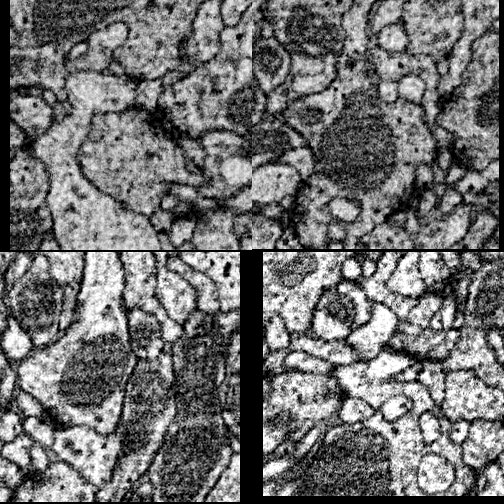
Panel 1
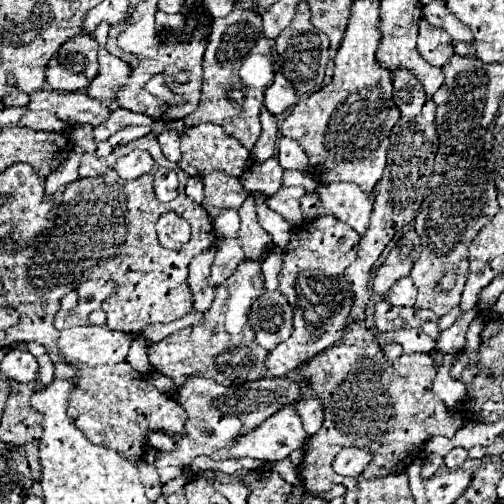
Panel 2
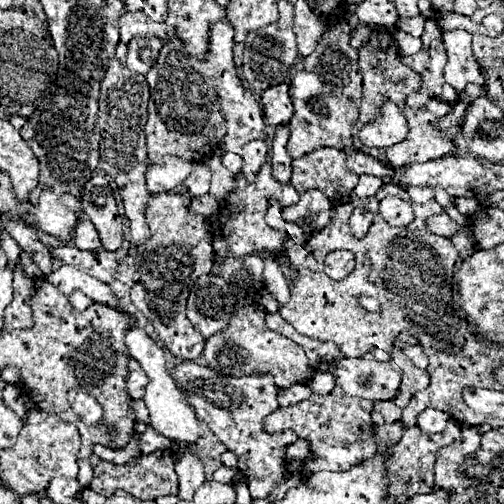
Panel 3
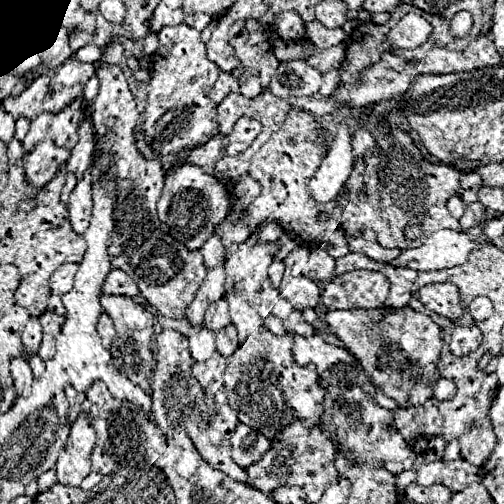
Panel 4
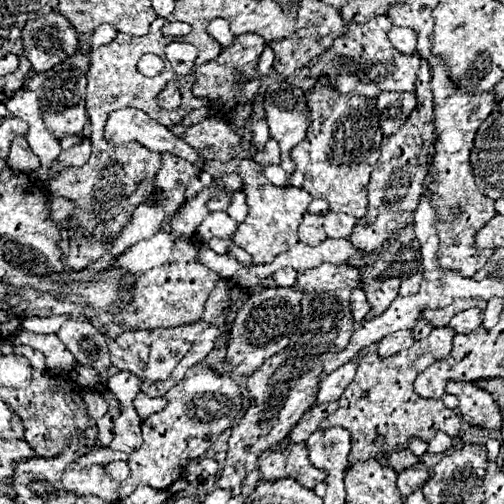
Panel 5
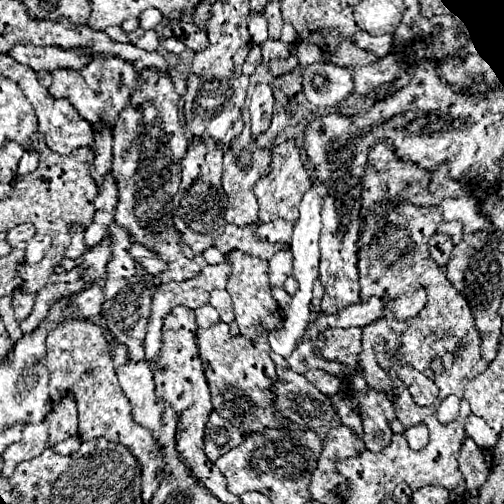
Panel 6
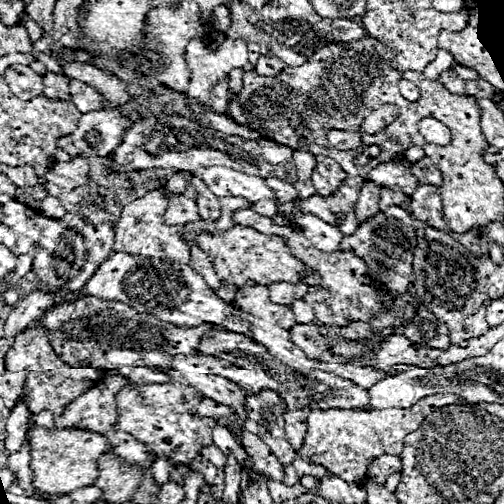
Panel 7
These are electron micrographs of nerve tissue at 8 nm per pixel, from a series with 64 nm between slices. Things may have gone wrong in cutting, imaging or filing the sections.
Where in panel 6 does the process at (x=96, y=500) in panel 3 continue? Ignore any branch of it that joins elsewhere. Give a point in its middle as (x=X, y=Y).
(x=0, y=24)

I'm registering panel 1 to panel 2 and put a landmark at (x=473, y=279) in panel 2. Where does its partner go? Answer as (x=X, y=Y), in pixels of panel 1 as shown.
(x=467, y=23)

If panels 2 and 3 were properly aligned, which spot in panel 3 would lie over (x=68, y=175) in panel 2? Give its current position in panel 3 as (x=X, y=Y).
(x=456, y=241)

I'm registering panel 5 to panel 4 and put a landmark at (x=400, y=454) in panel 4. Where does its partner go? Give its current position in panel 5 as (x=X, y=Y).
(x=288, y=0)

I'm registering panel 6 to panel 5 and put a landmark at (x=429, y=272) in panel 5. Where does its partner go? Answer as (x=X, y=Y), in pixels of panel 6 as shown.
(x=89, y=319)

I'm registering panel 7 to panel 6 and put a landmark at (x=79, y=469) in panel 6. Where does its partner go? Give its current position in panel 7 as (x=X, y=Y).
(x=425, y=464)

